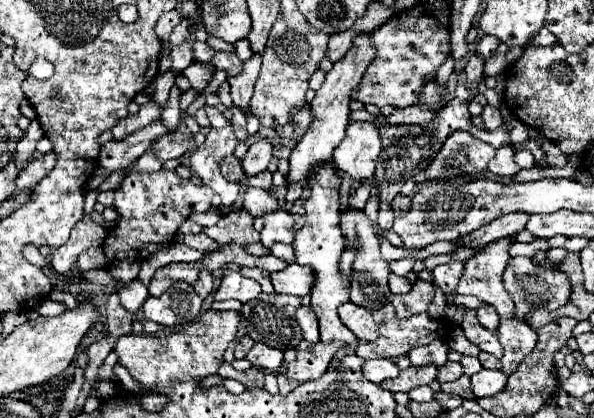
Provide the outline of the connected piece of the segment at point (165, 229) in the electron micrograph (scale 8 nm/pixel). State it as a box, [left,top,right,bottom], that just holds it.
[102,171,212,265]

